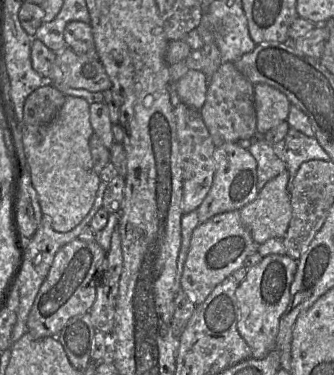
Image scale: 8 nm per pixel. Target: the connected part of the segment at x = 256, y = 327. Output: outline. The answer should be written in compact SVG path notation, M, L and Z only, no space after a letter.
M271 254L249 269L239 283L235 296L239 308L237 329L251 350L251 357L263 358L276 347L279 321L290 299L290 286L297 261L288 255Z

